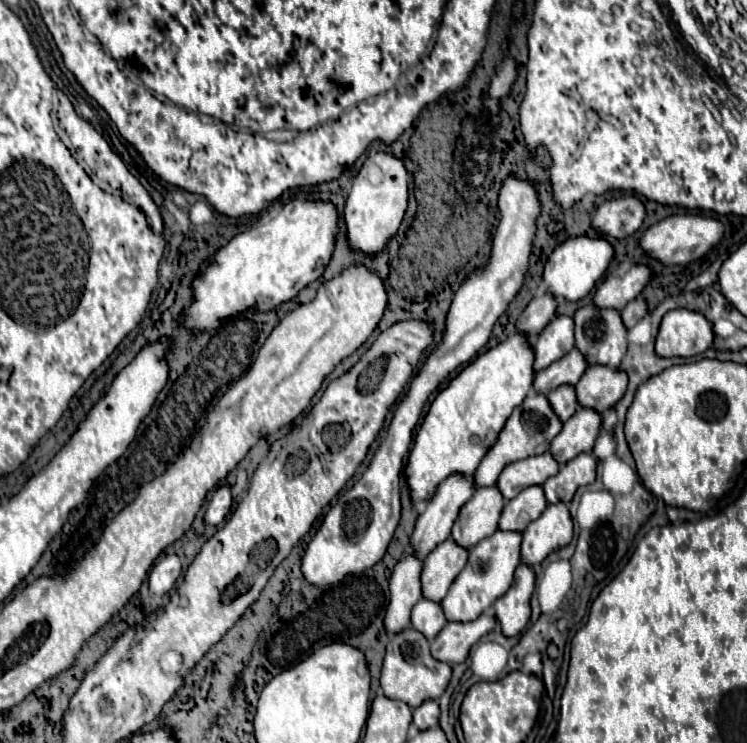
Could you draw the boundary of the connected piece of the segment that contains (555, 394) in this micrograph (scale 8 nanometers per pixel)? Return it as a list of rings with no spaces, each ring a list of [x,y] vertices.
[[[559,387],[559,391],[551,391],[547,399],[551,403],[551,409],[563,423],[577,411],[577,399],[573,387]]]

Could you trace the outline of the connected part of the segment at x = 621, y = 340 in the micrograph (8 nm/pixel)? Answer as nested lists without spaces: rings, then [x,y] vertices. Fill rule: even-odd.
[[[595,305],[581,307],[575,313],[575,347],[583,353],[587,365],[607,365],[619,369],[623,355],[627,353],[627,329],[615,309],[597,309]]]

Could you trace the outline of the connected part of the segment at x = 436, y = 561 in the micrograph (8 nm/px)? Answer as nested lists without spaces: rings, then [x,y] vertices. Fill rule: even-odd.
[[[451,539],[443,541],[423,561],[421,569],[423,597],[433,603],[439,603],[447,595],[449,585],[461,573],[465,563],[467,563],[467,551],[463,551],[463,547],[459,547],[457,543],[451,543]]]

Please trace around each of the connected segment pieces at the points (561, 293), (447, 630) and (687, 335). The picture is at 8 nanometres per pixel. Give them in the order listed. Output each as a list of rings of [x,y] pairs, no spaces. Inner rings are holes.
[[[573,237],[565,243],[557,245],[553,253],[549,255],[545,269],[543,269],[543,283],[547,287],[547,293],[553,297],[563,297],[567,301],[579,301],[583,299],[595,283],[603,277],[605,269],[609,267],[615,251],[605,239],[591,239],[591,237]]]
[[[483,613],[471,623],[447,623],[443,631],[439,631],[439,635],[431,641],[431,655],[437,661],[445,661],[449,665],[463,663],[479,637],[493,631],[495,625],[497,621],[491,613]]]
[[[673,309],[665,313],[655,339],[659,357],[693,357],[713,343],[711,323],[689,309]]]

